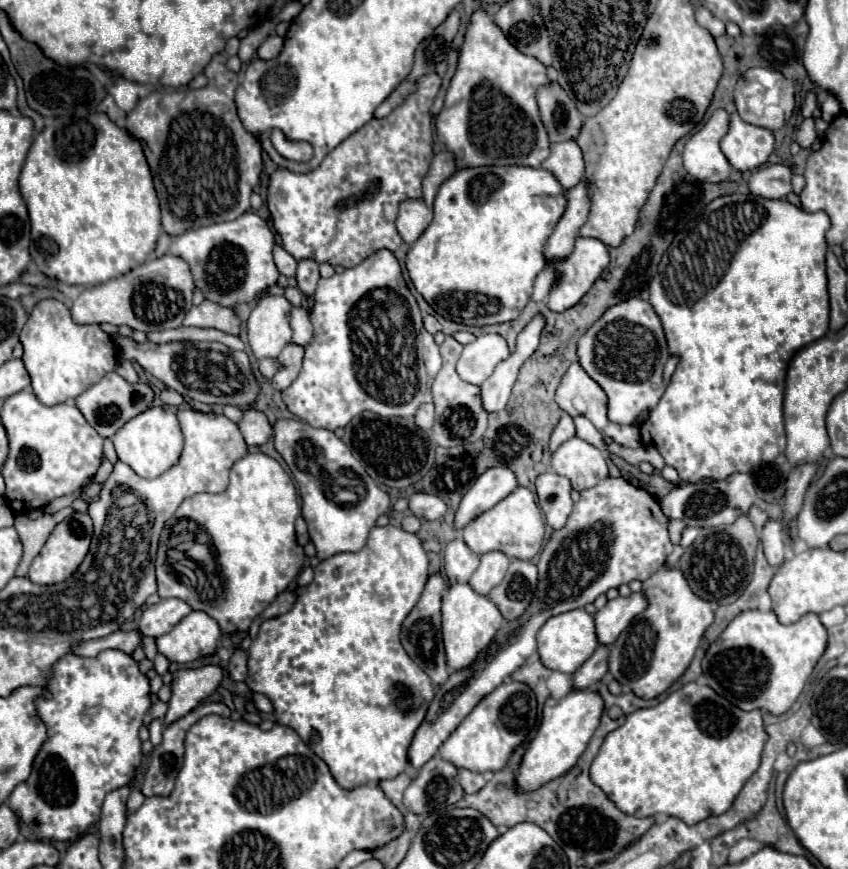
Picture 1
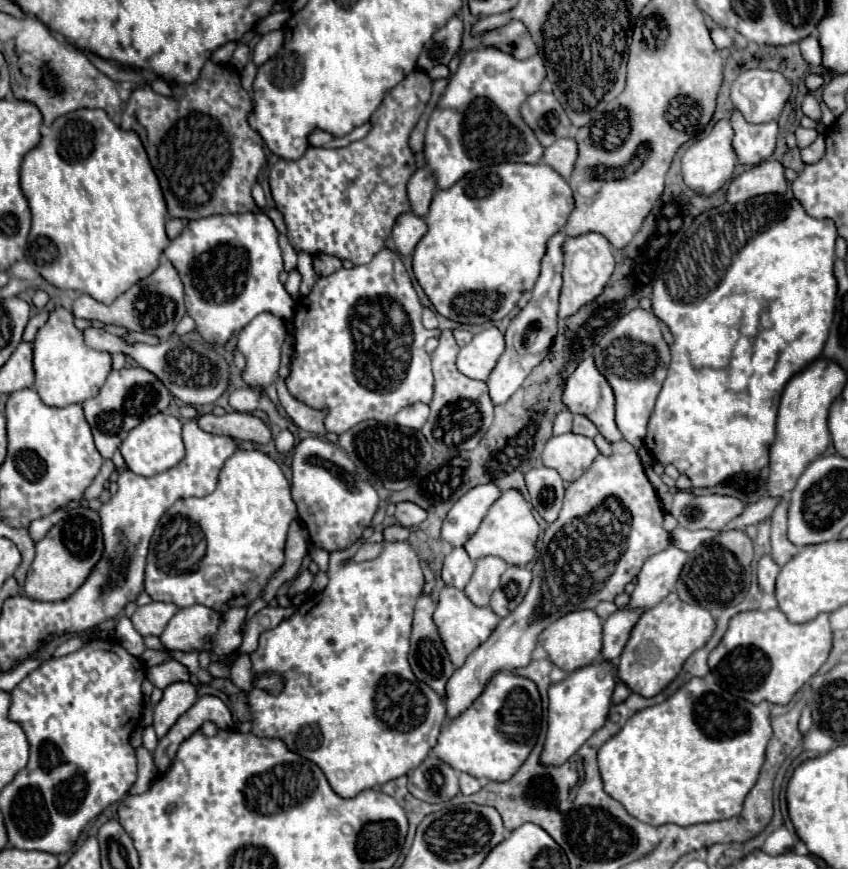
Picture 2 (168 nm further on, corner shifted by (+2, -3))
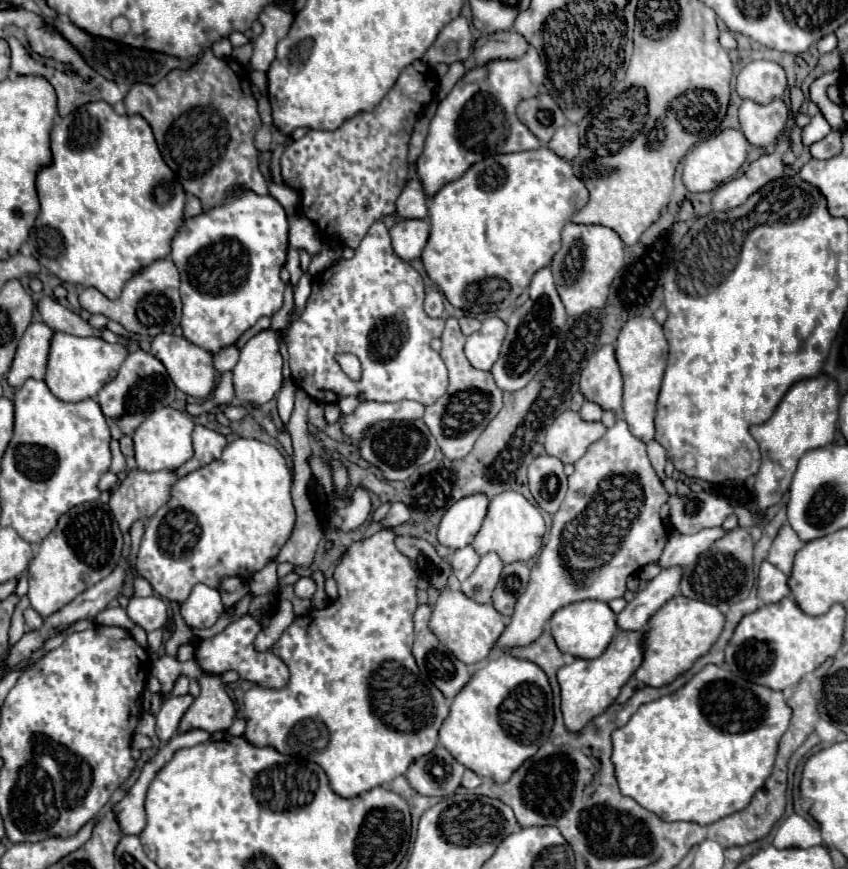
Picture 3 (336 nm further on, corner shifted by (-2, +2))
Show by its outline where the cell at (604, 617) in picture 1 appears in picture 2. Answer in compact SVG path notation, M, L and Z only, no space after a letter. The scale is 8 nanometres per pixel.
M669 545L665 551L649 557L639 573L627 609L653 607L659 601L663 601L675 589L675 583L679 579L685 561L687 561L687 553L675 545Z

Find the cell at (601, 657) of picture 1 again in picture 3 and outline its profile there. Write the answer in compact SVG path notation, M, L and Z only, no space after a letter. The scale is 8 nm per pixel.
M679 568L661 570L661 574L649 580L647 588L639 590L637 596L631 602L627 602L625 610L617 614L619 630L629 632L643 630L647 626L649 616L655 614L669 598L673 598L679 592L679 580L681 580Z

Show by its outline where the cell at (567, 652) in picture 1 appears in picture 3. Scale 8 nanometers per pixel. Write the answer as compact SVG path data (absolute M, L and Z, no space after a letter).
M583 600L583 602L575 602L575 604L569 604L569 606L557 610L551 616L551 620L547 622L547 630L553 634L557 648L563 654L569 654L569 656L581 658L581 660L593 660L603 654L603 650L609 646L609 642L613 640L613 636L617 634L619 628L615 624L615 614L611 612L611 608L605 602Z

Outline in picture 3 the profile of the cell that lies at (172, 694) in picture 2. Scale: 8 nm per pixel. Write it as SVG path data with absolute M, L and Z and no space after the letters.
M191 694L169 696L167 700L163 700L163 706L157 714L157 738L161 742L167 742L177 732L179 720L185 714L185 710L191 706L191 702L193 702Z

